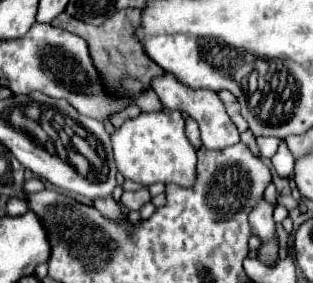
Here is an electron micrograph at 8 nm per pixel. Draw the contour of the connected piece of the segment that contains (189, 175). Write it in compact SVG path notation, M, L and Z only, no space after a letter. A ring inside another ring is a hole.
M156 111L140 113L134 119L126 119L122 127L112 135L114 159L118 171L136 183L150 187L152 183L176 183L180 187L192 187L196 175L194 147L184 135L184 119L180 111Z

